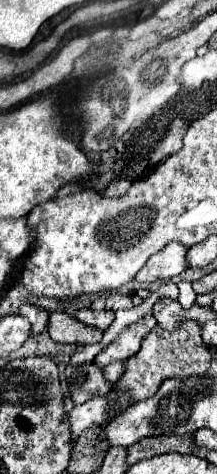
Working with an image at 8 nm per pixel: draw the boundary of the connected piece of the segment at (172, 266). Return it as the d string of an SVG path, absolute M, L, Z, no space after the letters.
M177 241L165 245L159 253L155 253L147 259L143 269L135 275L135 281L139 281L139 283L151 283L157 279L167 281L175 275L181 275L187 269L185 253L187 253L187 247Z

